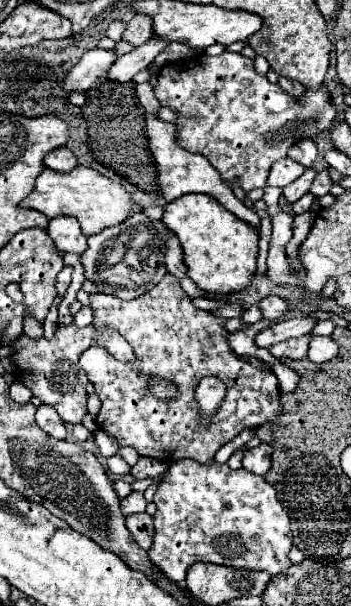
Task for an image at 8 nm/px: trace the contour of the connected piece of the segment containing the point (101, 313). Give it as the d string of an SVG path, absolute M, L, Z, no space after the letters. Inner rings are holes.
M165 274L153 290L129 302L95 294L91 296L91 308L95 314L93 324L99 330L119 330L137 356L137 362L124 364L105 348L91 346L79 360L103 402L97 414L97 426L113 436L119 446L131 446L141 456L163 462L181 458L213 462L215 452L243 430L257 430L283 414L279 382L273 372L269 368L253 368L239 360L227 344L229 332L223 328L225 320L195 308L175 276ZM205 376L217 376L227 384L227 394L209 426L203 426L195 400L195 386ZM151 378L173 382L177 396L169 400L155 398L147 388Z

